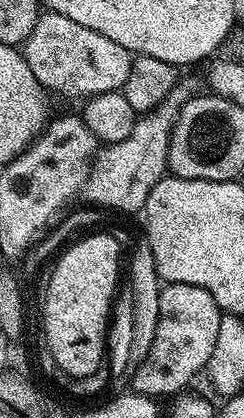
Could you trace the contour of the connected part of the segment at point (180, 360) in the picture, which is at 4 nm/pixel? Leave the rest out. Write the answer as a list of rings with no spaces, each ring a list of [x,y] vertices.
[[[164,283],[160,287],[160,314],[157,318],[156,332],[148,352],[135,370],[130,387],[138,395],[160,398],[174,397],[195,375],[202,373],[209,362],[209,356],[217,345],[218,324],[221,309],[201,286]]]

